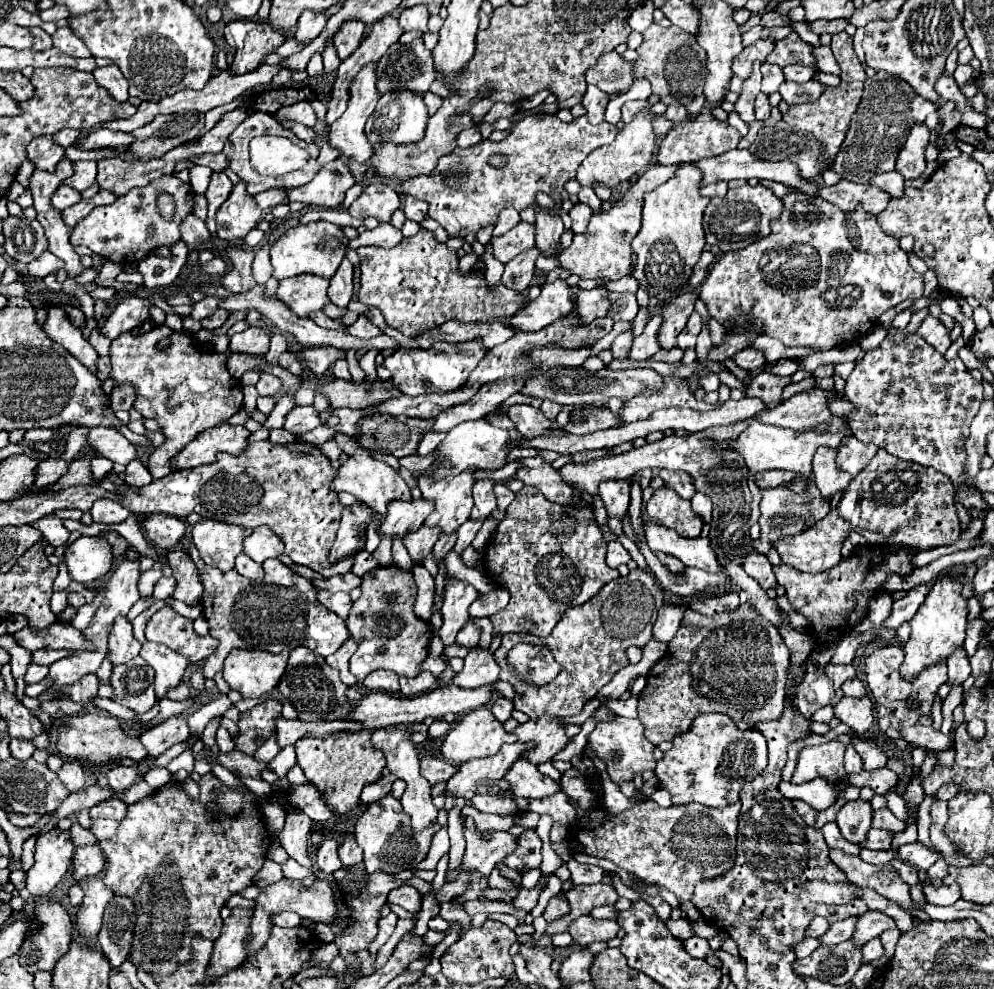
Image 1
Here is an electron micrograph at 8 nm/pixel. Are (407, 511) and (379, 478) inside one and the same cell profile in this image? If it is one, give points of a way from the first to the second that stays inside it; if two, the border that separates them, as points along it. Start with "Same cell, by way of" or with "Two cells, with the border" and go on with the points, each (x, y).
Two cells, with the border (377, 531), (379, 530), (379, 524), (385, 518), (387, 504), (390, 504), (393, 500), (411, 501), (412, 499)

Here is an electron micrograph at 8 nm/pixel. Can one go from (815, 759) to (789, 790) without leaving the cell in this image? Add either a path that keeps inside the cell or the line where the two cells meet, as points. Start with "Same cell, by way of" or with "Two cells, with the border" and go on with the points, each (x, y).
Two cells, with the border (791, 782), (799, 785), (810, 782), (818, 777), (824, 778), (832, 787), (840, 789), (838, 798)

